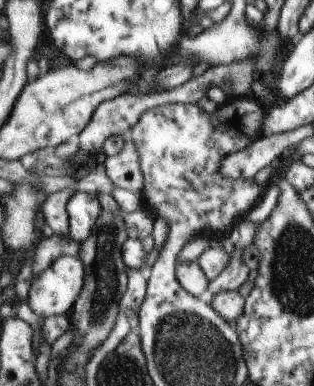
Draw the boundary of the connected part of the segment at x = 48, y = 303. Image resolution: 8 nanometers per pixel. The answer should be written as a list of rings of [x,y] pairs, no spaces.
[[[64,255],[48,266],[40,276],[36,276],[29,289],[28,304],[40,320],[52,316],[71,316],[75,304],[83,292],[86,268],[80,256]]]

